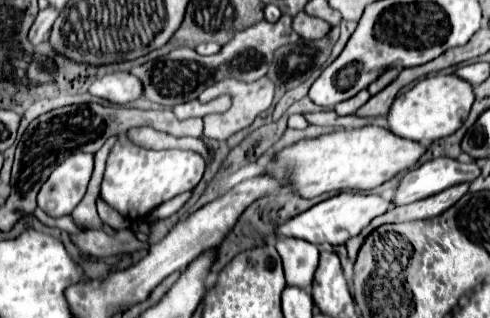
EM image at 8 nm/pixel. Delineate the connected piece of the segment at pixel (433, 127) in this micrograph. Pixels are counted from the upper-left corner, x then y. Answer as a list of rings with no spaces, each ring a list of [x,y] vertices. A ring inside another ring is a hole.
[[[454,74],[452,76],[428,76],[392,102],[386,114],[386,120],[388,120],[386,130],[406,140],[414,140],[422,146],[428,146],[434,140],[454,134],[462,126],[464,118],[468,116],[472,102],[474,102],[474,92],[470,84],[460,80],[458,76]]]

